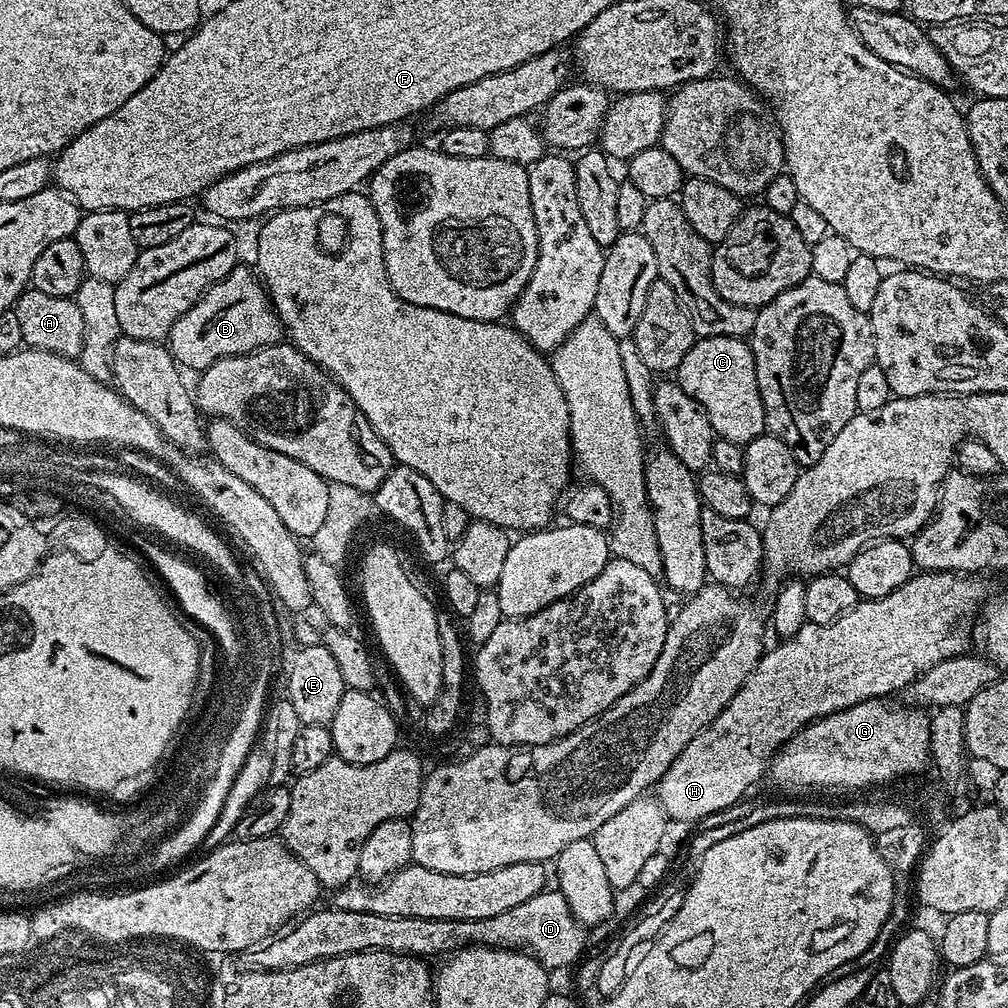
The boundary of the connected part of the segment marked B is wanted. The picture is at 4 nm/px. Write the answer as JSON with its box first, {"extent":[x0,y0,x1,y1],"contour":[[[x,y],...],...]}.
{"extent":[166,266,282,374],"contour":[[[238,266],[230,270],[226,278],[213,284],[197,304],[174,322],[166,344],[181,369],[193,368],[193,373],[199,374],[227,356],[241,356],[257,352],[267,344],[281,343],[282,325],[276,317],[276,309],[259,275],[248,268]]]}

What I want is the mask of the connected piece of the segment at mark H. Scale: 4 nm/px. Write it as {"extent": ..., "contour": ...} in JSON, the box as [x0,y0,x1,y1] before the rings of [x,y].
{"extent":[654,572,985,822],"contour":[[[925,572],[913,575],[912,579],[907,580],[902,586],[898,586],[898,590],[894,590],[890,594],[886,594],[881,600],[861,599],[846,614],[842,614],[834,622],[829,624],[809,624],[802,626],[802,630],[798,630],[798,634],[789,636],[779,641],[777,648],[769,647],[764,655],[760,657],[758,666],[750,674],[750,678],[746,678],[746,682],[742,682],[742,686],[738,690],[738,694],[734,694],[734,698],[730,698],[730,702],[718,714],[718,718],[714,718],[714,722],[710,722],[700,731],[694,738],[690,738],[690,742],[686,742],[686,746],[678,754],[678,758],[674,758],[674,762],[666,770],[666,774],[655,785],[654,795],[659,800],[660,805],[664,808],[664,815],[669,821],[676,820],[695,820],[701,822],[708,815],[712,815],[718,811],[724,811],[732,804],[743,801],[748,796],[747,792],[759,782],[763,776],[769,771],[772,757],[779,752],[791,736],[802,731],[802,729],[812,724],[815,720],[821,720],[823,716],[829,716],[832,712],[841,712],[850,706],[858,706],[858,702],[866,702],[867,700],[879,700],[881,698],[891,697],[891,692],[900,692],[907,689],[923,672],[930,670],[934,666],[938,666],[938,662],[949,660],[955,656],[963,656],[969,651],[968,648],[968,619],[972,615],[981,611],[982,605],[985,603],[984,584],[979,575],[961,574],[959,572]]]}

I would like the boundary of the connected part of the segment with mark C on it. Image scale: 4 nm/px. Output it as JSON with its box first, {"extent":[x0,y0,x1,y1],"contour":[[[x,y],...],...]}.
{"extent":[674,336,765,446],"contour":[[[739,336],[697,339],[686,358],[682,358],[676,367],[674,376],[694,402],[702,402],[702,410],[710,414],[710,426],[714,426],[719,439],[743,446],[765,435],[764,407],[758,390],[756,363],[747,339]]]}

